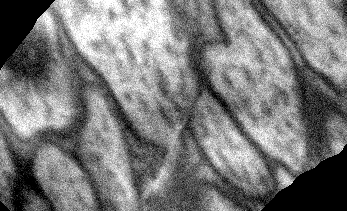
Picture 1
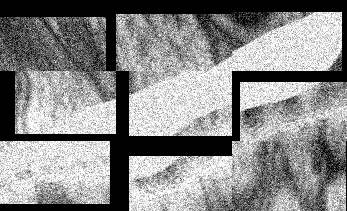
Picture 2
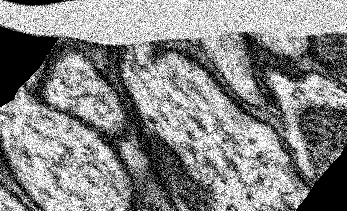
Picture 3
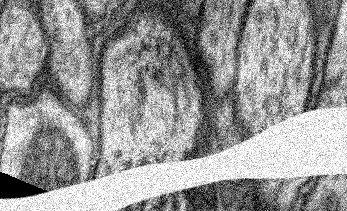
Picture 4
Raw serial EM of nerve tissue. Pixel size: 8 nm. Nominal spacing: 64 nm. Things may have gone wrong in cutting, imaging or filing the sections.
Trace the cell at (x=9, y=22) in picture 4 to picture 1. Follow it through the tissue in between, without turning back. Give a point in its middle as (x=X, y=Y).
(x=60, y=177)

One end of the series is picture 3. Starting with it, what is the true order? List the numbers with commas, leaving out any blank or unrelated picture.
3, 2, 4, 1

